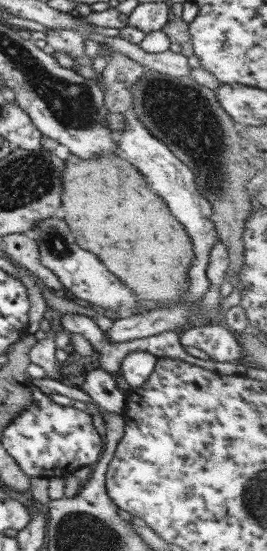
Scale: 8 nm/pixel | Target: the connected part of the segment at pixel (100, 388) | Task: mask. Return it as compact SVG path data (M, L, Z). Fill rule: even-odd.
M98 367L86 372L82 390L96 401L100 409L123 415L125 394L117 388L114 378L105 369Z

